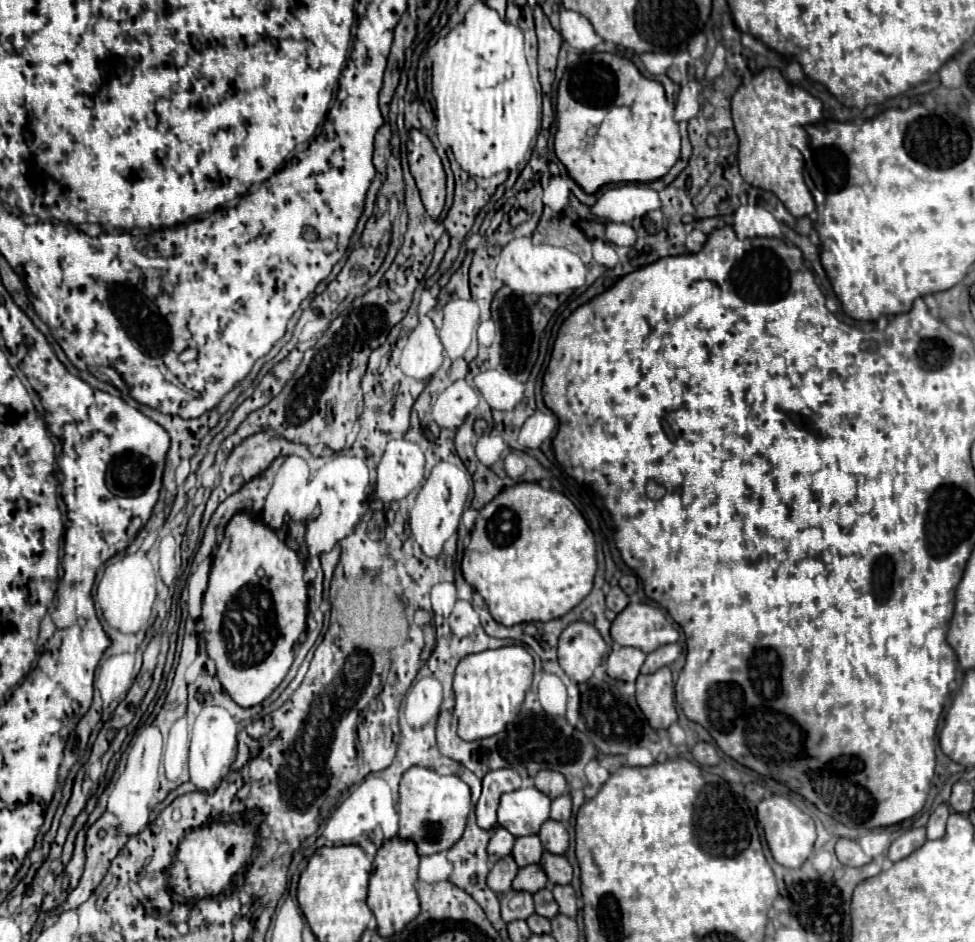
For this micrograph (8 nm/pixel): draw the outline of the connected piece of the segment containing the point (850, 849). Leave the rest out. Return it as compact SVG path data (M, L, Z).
M838 839L836 841L836 857L842 865L850 865L850 867L862 867L864 863L870 863L872 859L864 855L864 851L860 849L858 841L852 839Z

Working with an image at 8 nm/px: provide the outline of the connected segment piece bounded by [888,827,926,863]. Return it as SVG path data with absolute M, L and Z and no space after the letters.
M918 827L918 829L910 829L904 835L900 835L896 841L892 841L890 849L888 849L888 859L892 863L908 857L912 851L916 851L920 845L926 843L926 829Z

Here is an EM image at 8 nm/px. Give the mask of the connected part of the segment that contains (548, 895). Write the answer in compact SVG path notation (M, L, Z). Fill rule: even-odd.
M548 887L534 893L534 907L536 907L538 915L548 917L548 919L552 919L558 913L558 903L554 901L554 895Z

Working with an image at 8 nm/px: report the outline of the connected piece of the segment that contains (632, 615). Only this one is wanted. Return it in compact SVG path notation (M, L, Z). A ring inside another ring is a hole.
M630 603L624 611L620 611L620 615L612 621L610 633L618 645L636 647L644 653L676 643L678 639L678 631L666 619L662 609L646 603Z

